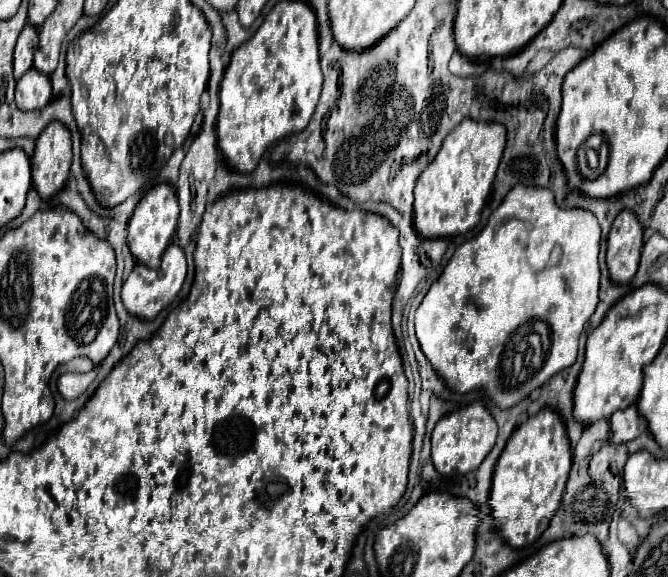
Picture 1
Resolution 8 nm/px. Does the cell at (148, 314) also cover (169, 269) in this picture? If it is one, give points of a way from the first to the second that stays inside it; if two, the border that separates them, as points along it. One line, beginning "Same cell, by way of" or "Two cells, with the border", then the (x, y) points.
Same cell, by way of (160, 302)

